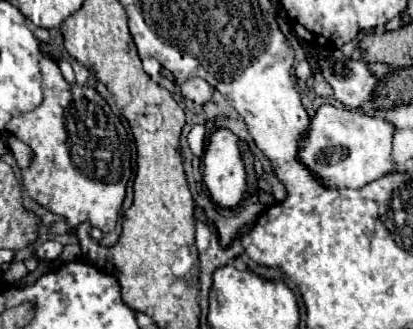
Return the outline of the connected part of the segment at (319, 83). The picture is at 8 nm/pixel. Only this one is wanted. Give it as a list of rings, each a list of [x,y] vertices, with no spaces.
[[[315,72],[315,84],[313,84],[313,92],[317,96],[333,96],[333,88],[329,86],[329,82],[321,76],[321,72]]]

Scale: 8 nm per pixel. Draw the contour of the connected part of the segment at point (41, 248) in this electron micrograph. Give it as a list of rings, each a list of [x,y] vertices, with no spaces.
[[[47,240],[47,242],[39,244],[39,246],[35,246],[33,256],[35,256],[37,260],[55,260],[55,258],[61,254],[61,250],[63,250],[63,244],[61,244],[61,242],[57,242],[57,240]]]

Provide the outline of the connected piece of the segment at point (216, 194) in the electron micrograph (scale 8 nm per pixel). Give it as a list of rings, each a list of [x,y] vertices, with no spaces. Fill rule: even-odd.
[[[217,128],[205,146],[205,154],[203,154],[203,186],[207,188],[207,192],[211,194],[213,202],[217,202],[223,208],[235,208],[245,194],[247,188],[245,166],[241,160],[241,152],[239,152],[239,144],[241,138],[237,134],[233,134],[227,128]]]

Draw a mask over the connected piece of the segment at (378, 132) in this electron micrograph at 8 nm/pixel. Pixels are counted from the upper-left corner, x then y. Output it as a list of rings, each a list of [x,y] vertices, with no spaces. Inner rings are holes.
[[[323,104],[311,116],[309,128],[301,134],[297,158],[313,172],[313,176],[317,176],[317,180],[321,180],[321,184],[325,184],[325,188],[363,188],[365,184],[393,172],[393,134],[395,128],[381,118]]]

